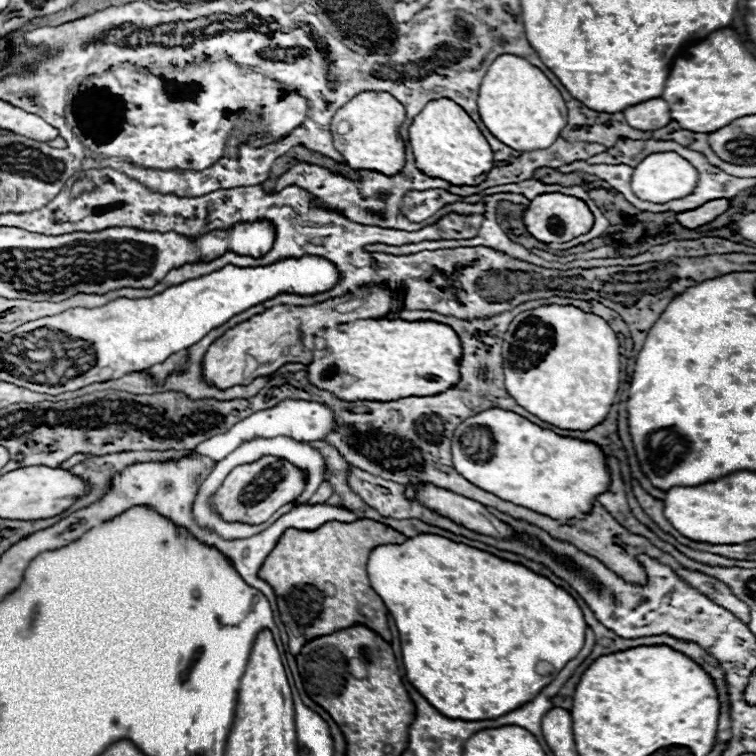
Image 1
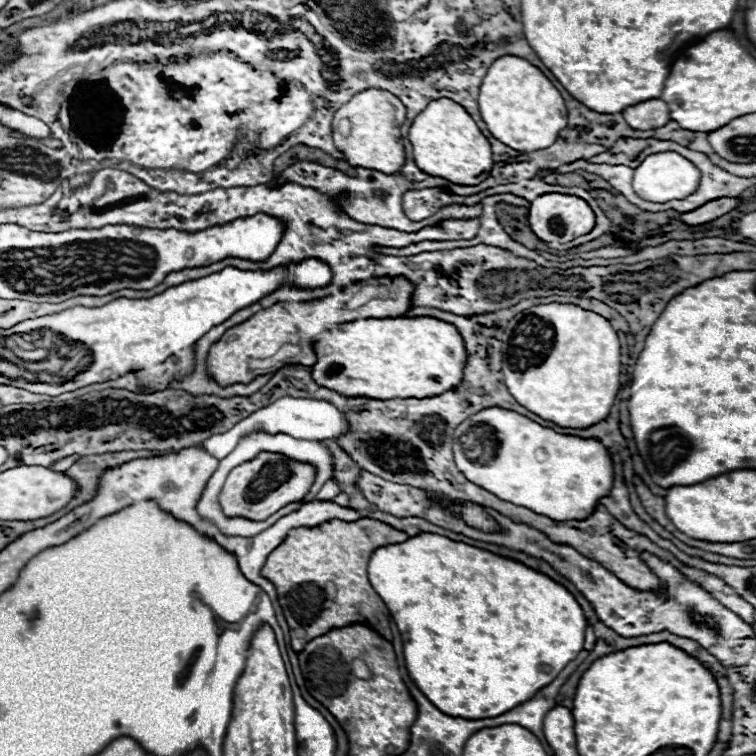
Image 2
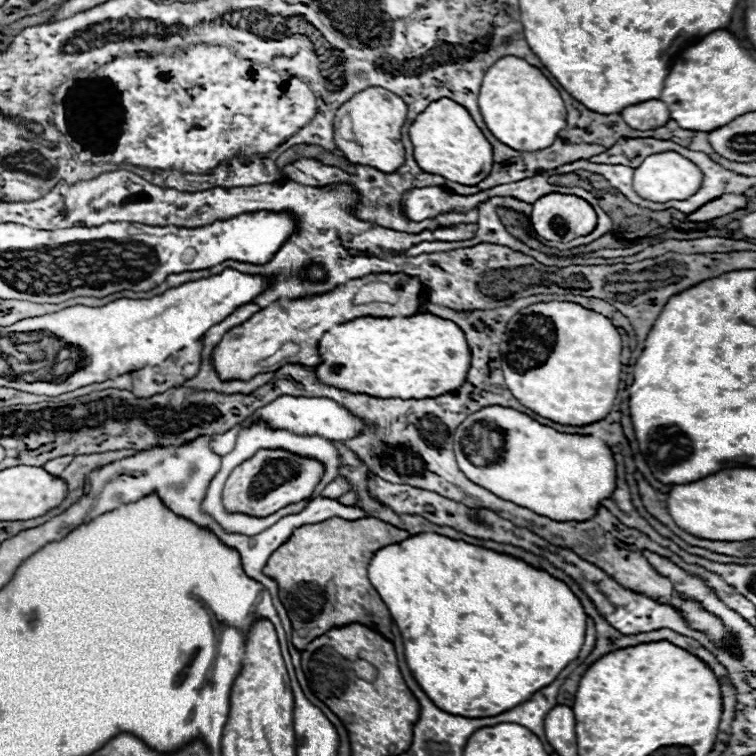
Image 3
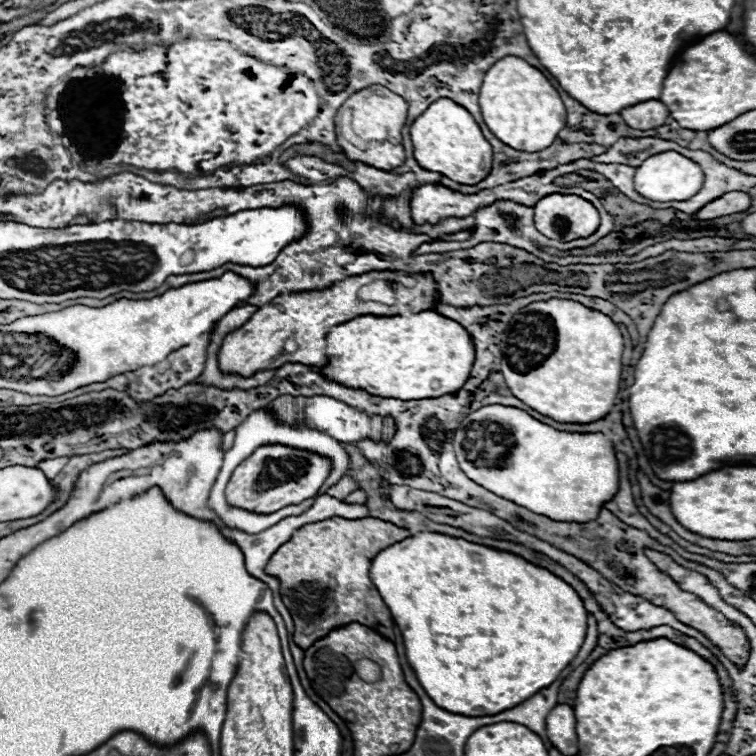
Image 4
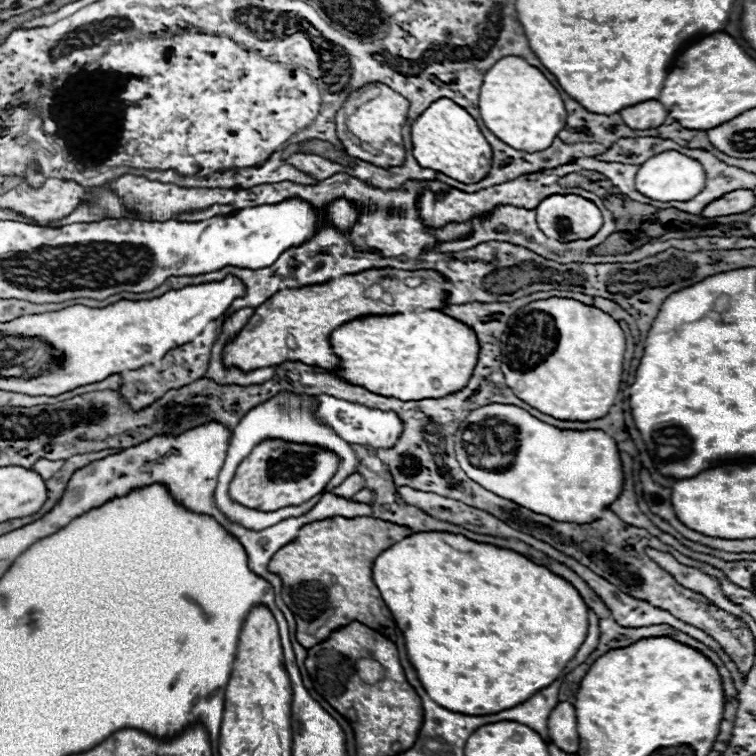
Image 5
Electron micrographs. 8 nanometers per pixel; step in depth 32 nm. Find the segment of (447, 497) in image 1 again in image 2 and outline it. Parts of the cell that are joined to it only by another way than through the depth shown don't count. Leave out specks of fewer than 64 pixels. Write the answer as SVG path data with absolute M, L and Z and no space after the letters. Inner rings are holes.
M464 504L462 516L464 516L464 520L466 520L470 526L474 526L474 528L482 528L482 530L494 530L494 528L496 528L496 522L486 516L486 512L484 512L482 506Z

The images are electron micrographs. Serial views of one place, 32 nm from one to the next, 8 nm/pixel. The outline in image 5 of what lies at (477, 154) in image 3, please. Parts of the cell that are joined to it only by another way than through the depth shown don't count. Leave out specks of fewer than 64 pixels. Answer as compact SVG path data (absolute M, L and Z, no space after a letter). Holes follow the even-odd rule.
M448 98L432 102L432 106L412 122L412 152L420 166L442 172L464 184L480 182L492 166L492 148L482 136L476 120Z

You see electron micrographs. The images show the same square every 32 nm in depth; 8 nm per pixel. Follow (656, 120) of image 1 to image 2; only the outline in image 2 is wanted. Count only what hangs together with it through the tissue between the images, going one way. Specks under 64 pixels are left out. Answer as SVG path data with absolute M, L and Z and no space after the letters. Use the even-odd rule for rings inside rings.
M648 100L640 102L640 106L628 106L628 110L622 110L622 114L628 126L634 130L652 130L670 122L668 104L662 100Z

